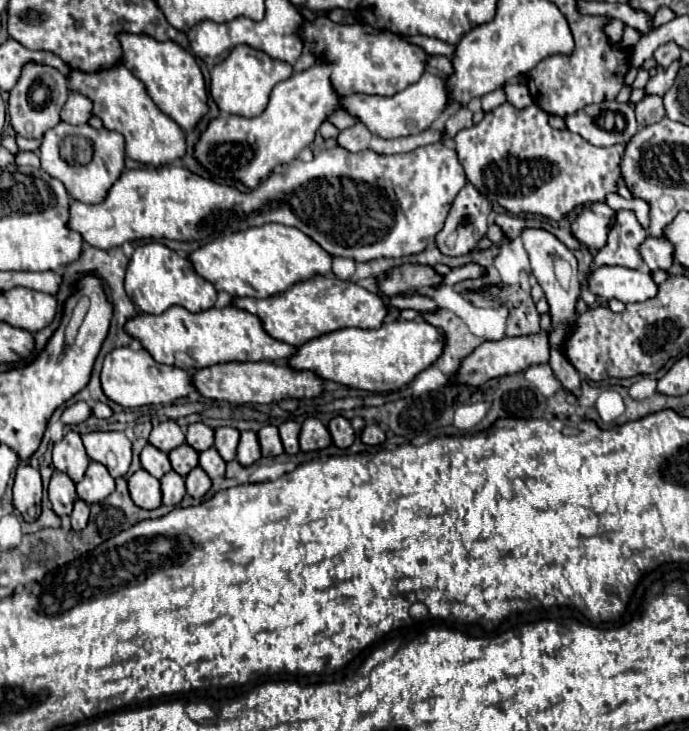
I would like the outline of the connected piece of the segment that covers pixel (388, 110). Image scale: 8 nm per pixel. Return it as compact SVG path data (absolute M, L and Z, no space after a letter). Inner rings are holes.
M425 71L421 79L407 89L391 95L391 97L379 97L379 95L349 95L341 97L339 105L343 111L347 111L351 117L357 117L365 127L383 139L395 139L405 135L415 135L425 131L445 109L447 109L447 95L445 95L445 83L443 77L431 75Z

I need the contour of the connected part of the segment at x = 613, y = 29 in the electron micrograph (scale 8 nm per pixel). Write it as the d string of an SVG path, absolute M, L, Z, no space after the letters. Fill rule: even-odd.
M611 19L611 21L609 21L609 25L605 27L605 33L609 35L611 43L617 43L617 41L621 39L621 33L623 33L623 23L621 23L621 21L617 21L617 19Z

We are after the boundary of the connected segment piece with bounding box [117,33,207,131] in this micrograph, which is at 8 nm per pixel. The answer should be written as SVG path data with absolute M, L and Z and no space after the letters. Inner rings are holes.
M119 33L117 35L123 49L123 65L147 87L153 103L169 115L181 129L191 131L197 121L207 113L207 93L205 79L195 57L175 41L157 41L151 35Z

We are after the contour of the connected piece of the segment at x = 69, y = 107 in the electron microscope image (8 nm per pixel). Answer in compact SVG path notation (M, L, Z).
M71 93L61 109L61 121L71 125L83 125L91 117L91 101L81 93Z

